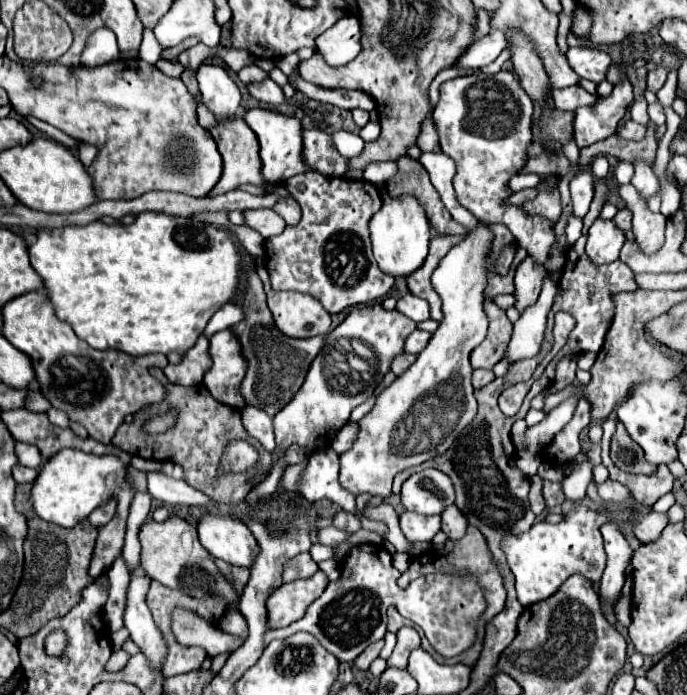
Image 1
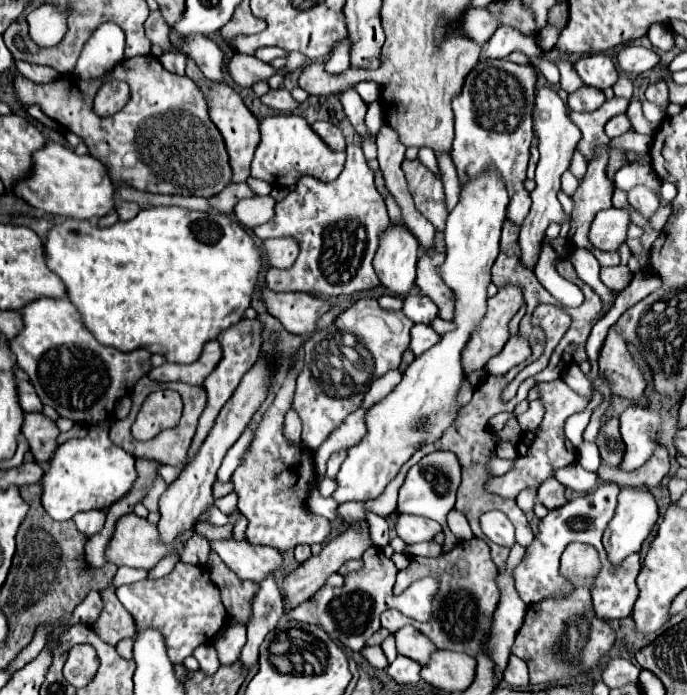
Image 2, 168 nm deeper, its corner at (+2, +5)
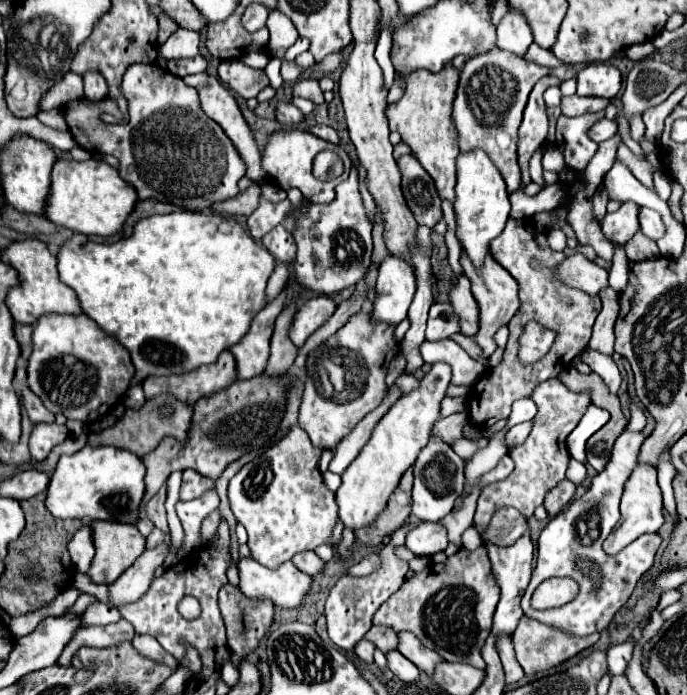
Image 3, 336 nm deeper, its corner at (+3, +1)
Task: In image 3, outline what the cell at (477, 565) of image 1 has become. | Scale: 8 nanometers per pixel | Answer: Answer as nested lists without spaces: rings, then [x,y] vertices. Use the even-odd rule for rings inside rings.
[[[481,545],[475,551],[461,547],[445,563],[431,563],[423,571],[413,573],[413,577],[379,607],[373,625],[387,625],[397,633],[411,631],[425,647],[437,651],[445,661],[459,661],[485,669],[481,647],[491,631],[497,603],[499,587],[491,575],[487,547]]]

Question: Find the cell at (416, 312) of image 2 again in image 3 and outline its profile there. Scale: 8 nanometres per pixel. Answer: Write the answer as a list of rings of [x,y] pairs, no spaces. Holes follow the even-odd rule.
[[[433,303],[429,319],[427,319],[425,339],[439,341],[439,339],[451,337],[457,331],[459,331],[459,319],[453,313],[451,305],[447,305],[447,303]]]

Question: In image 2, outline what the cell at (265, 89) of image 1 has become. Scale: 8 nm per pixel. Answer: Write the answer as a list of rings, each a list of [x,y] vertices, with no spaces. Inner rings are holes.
[[[270,89],[262,97],[262,103],[276,109],[276,111],[284,111],[284,113],[290,113],[298,107],[298,101],[294,101],[290,91],[286,91],[286,89]]]

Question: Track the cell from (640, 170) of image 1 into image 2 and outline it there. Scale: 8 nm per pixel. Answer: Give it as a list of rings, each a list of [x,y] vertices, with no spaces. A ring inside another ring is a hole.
[[[636,187],[628,193],[628,201],[630,205],[644,217],[644,219],[650,219],[656,209],[660,207],[660,199],[646,187]]]

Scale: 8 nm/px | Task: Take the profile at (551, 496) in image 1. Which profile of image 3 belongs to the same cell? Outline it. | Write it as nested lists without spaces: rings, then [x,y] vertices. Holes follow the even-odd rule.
[[[563,479],[555,489],[551,489],[551,491],[547,493],[543,507],[547,509],[547,513],[549,513],[551,517],[555,517],[555,515],[573,499],[573,493],[575,493],[575,485],[573,485],[571,481]]]

